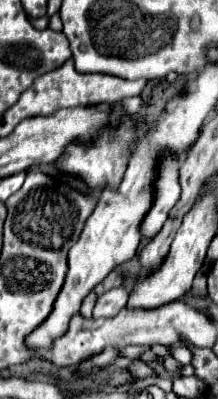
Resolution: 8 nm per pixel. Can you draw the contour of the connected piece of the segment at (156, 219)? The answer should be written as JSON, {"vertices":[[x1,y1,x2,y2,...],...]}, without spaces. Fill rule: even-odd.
{"vertices":[[164,155,160,159,160,175,156,179,156,201,148,215,142,221,142,231,146,233,144,237,154,237,156,227,162,227,170,209,176,205,180,199,180,183,178,183,178,159,172,155]]}

